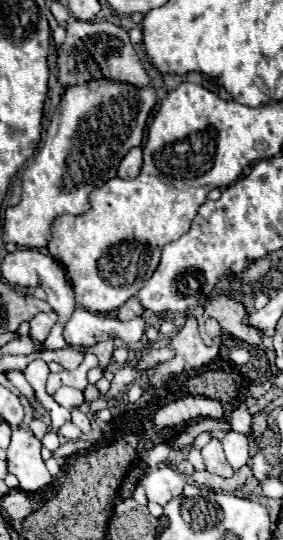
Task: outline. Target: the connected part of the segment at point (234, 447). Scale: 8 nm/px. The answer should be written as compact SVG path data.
M230 431L230 433L226 433L222 437L222 445L224 445L226 459L228 459L228 463L230 463L230 467L234 471L238 471L242 465L248 463L248 459L250 459L250 443L248 443L246 435Z

